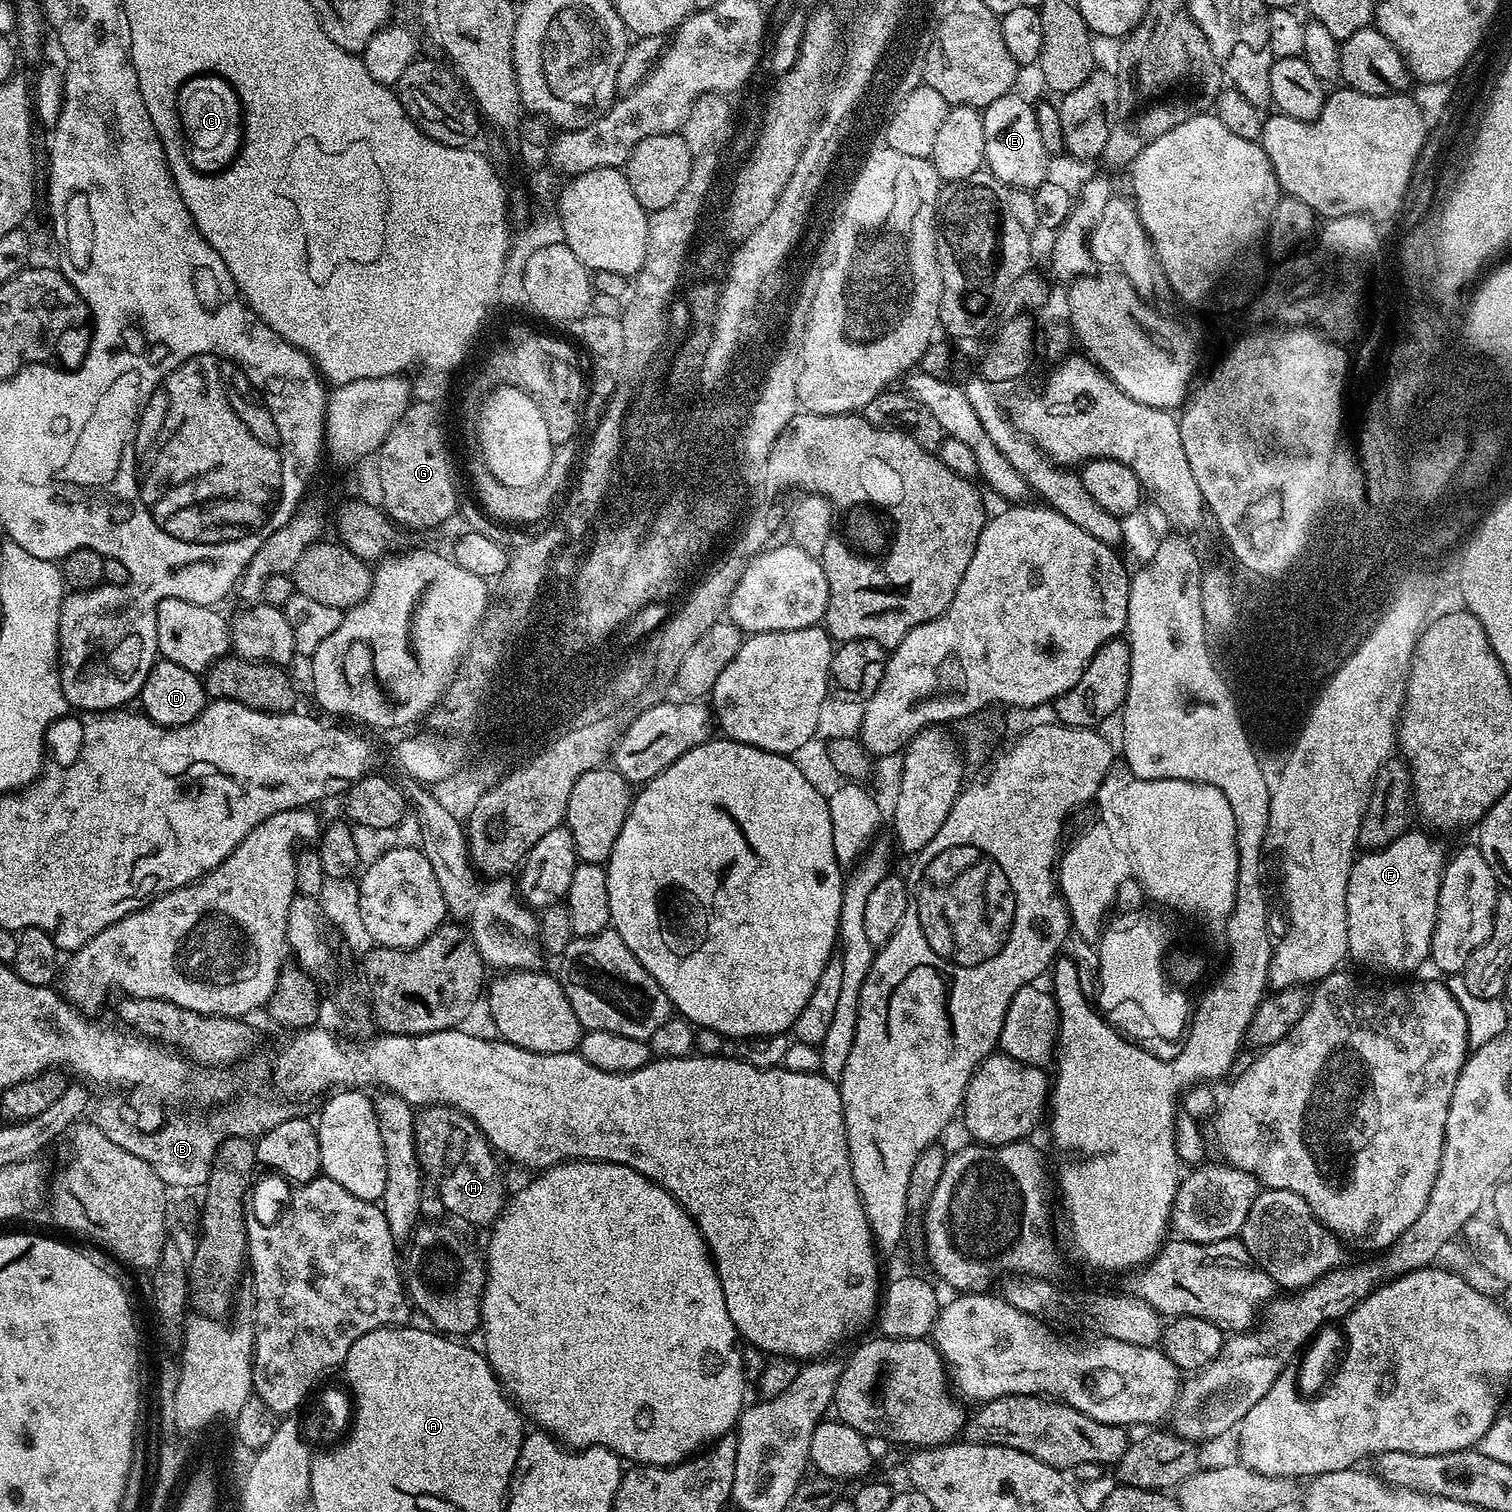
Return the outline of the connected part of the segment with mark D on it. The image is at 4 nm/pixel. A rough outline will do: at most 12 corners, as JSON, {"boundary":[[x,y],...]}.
{"boundary":[[229,654],[203,673],[160,658],[138,704],[163,728],[194,722],[209,697],[290,712],[274,664]]}

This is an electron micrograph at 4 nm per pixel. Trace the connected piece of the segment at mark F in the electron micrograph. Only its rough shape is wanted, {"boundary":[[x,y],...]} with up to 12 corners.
{"boundary":[[1406,830],[1352,861],[1348,955],[1429,959],[1446,852]]}

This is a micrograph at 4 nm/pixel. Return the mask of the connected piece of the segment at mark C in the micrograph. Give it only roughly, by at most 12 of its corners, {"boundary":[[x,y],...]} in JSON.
{"boundary":[[227,74],[183,77],[172,126],[188,173],[228,168],[244,142]]}

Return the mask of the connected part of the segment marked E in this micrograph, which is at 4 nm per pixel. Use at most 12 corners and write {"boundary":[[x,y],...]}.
{"boundary":[[1033,101],[982,108],[984,162],[1009,189],[1049,179]]}

